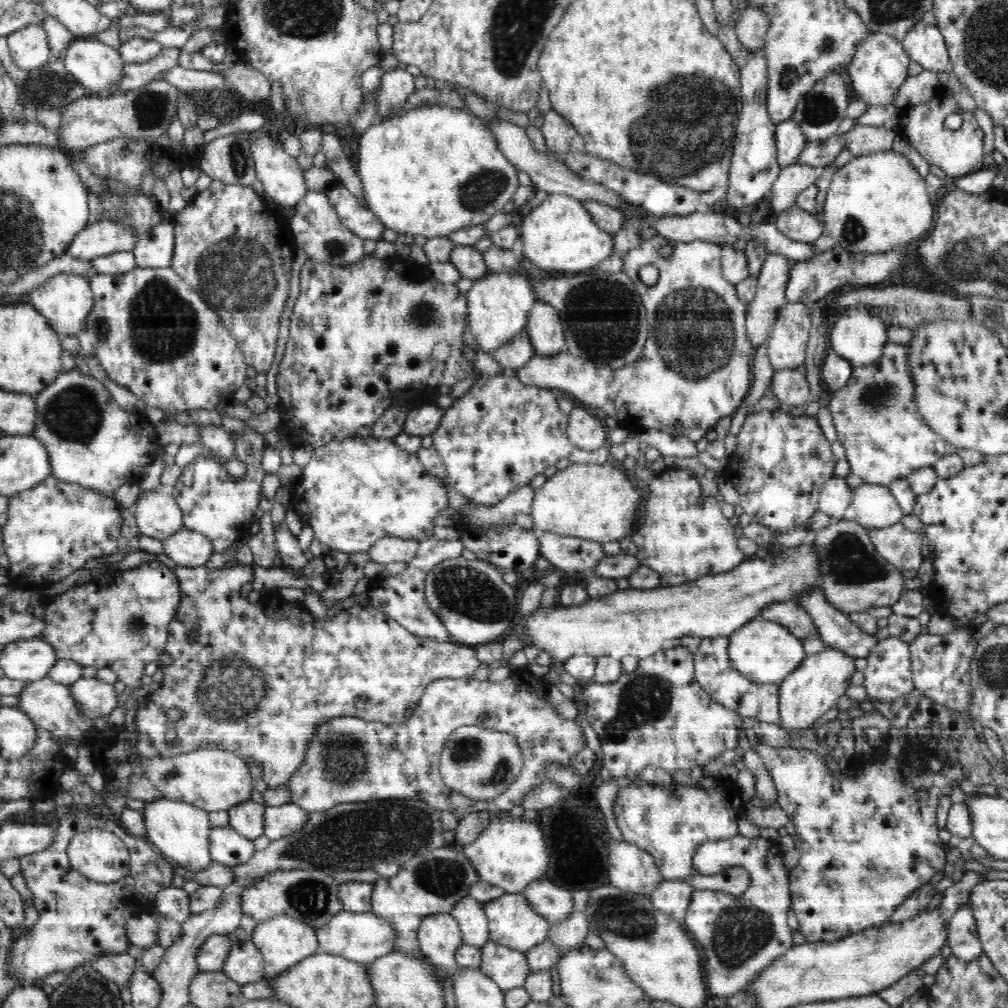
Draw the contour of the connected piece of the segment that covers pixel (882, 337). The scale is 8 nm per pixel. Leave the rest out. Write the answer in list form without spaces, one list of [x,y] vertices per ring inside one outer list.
[[[856,304],[843,310],[844,312],[840,312],[838,320],[834,323],[832,331],[829,332],[831,349],[851,362],[853,367],[875,363],[883,353],[884,345],[888,344],[886,336],[888,326],[875,313],[875,308],[869,304]]]

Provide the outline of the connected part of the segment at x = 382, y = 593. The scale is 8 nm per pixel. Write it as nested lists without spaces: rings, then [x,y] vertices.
[[[435,536],[419,542],[418,554],[407,563],[407,567],[399,574],[391,577],[377,577],[371,580],[367,591],[349,595],[341,601],[328,606],[319,595],[319,591],[305,593],[302,607],[309,610],[312,616],[321,620],[334,618],[338,612],[349,609],[352,605],[368,605],[376,609],[382,609],[386,617],[396,620],[405,630],[418,637],[436,639],[438,642],[450,641],[448,630],[442,620],[436,616],[425,597],[424,585],[427,572],[430,572],[440,562],[462,557],[464,544],[458,540],[438,540]]]

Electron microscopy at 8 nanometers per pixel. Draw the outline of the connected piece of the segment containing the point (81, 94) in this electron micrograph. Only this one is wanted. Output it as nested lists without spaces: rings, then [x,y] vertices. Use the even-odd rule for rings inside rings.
[[[60,56],[50,58],[44,67],[27,74],[30,78],[26,86],[19,87],[19,97],[26,115],[34,104],[49,104],[62,111],[70,102],[90,97],[90,91],[77,83]]]

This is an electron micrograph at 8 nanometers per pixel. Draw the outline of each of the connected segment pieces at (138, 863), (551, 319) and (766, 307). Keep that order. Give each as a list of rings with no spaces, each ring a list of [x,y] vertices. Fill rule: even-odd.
[[[87,813],[67,814],[55,828],[53,843],[34,854],[19,857],[19,873],[33,894],[38,911],[36,924],[25,935],[16,934],[8,953],[8,969],[20,985],[34,984],[55,972],[71,973],[92,962],[100,953],[126,953],[130,946],[126,922],[156,910],[155,898],[160,890],[172,886],[175,874],[172,862],[144,836],[132,836],[114,821],[101,821]],[[99,823],[123,840],[129,848],[129,875],[116,882],[93,882],[72,868],[67,857],[70,839],[78,832]]]
[[[536,300],[526,321],[525,330],[536,355],[550,356],[566,350],[560,316],[553,306]]]
[[[770,253],[763,262],[755,297],[747,304],[745,314],[747,335],[755,351],[768,338],[768,330],[775,323],[779,308],[786,302],[790,269],[788,258],[780,254]]]

